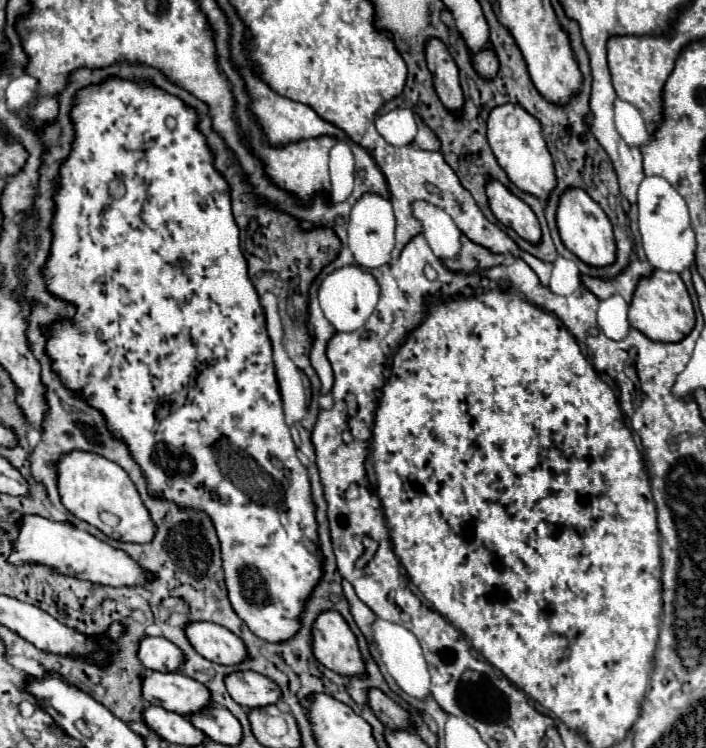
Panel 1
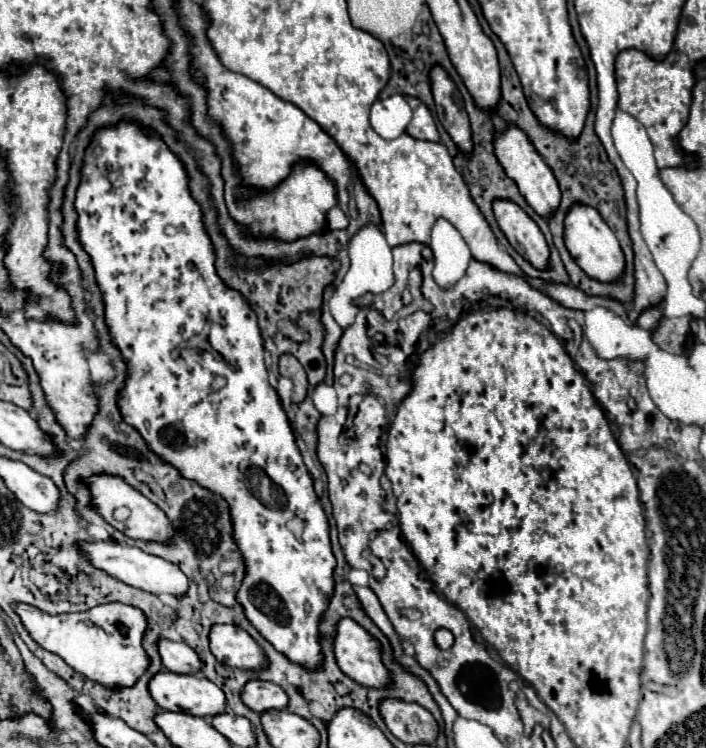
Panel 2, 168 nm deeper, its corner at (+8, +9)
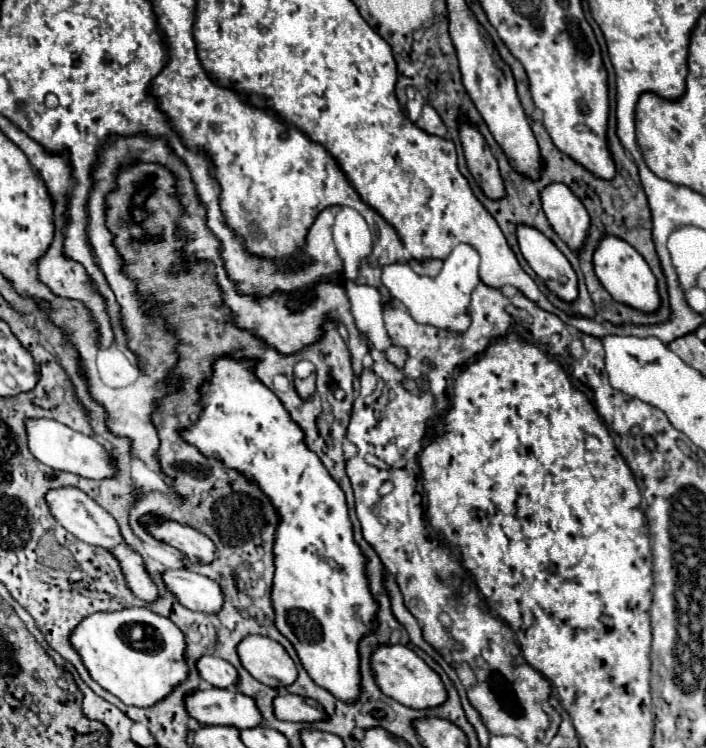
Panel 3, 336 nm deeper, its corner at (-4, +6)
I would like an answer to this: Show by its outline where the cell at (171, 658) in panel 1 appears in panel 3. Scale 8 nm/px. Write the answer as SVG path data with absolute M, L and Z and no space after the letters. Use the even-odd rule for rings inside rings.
M206 653L198 659L198 671L204 681L218 689L228 689L238 683L238 671L218 655Z

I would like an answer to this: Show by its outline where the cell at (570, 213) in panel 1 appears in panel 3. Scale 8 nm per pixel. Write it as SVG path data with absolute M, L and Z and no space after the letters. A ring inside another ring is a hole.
M612 235L604 237L596 249L596 255L594 255L594 271L600 279L600 283L604 285L604 289L618 303L624 303L624 305L638 309L642 313L658 311L660 295L658 295L658 287L656 287L656 277L650 271L644 257L632 245L624 243L622 239L612 239Z

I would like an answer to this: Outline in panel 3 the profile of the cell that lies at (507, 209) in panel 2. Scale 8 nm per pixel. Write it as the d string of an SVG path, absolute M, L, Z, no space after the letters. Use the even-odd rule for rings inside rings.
M518 227L518 243L524 259L546 287L562 301L572 303L578 297L578 279L558 247L534 227Z

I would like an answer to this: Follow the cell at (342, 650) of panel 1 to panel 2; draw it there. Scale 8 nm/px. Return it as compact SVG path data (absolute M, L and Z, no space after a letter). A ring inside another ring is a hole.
M340 618L336 626L334 656L338 668L362 686L386 688L390 684L380 660L380 644L350 618Z

